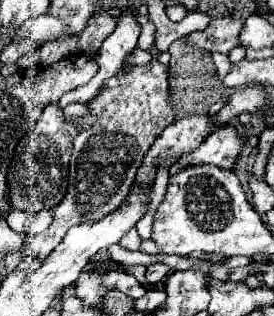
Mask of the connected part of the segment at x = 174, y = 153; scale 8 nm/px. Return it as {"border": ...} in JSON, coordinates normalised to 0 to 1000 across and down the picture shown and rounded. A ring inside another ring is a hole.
{"border":[[[704,364],[653,383],[631,383],[551,459],[551,472],[529,484],[522,516],[500,541],[485,592],[500,592],[500,611],[544,585],[558,585],[573,541],[595,516],[646,503],[661,509],[697,478],[712,478],[734,446],[770,421],[763,415],[770,377],[755,364]]]}

